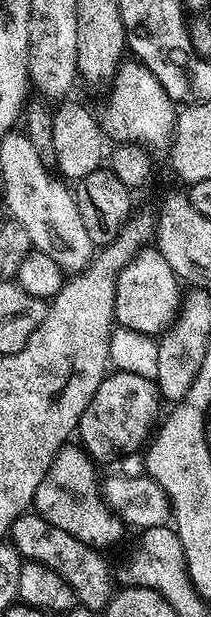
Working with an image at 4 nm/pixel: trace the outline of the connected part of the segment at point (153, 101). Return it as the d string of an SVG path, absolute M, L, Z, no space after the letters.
M124 62L119 66L119 73L115 76L113 87L115 90L111 94L111 109L105 116L105 132L108 137L116 136L114 139L119 142L144 142L146 145L159 144L170 141L175 131L175 121L177 119L177 104L165 94L165 90L157 78L138 62Z

